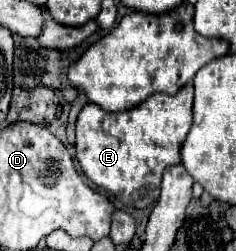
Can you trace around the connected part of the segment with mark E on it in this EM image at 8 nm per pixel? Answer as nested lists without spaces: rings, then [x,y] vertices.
[[[188,82],[178,94],[152,94],[142,104],[126,112],[106,112],[96,104],[86,104],[76,122],[76,156],[84,174],[100,188],[112,192],[126,206],[146,208],[158,200],[162,174],[168,166],[180,162],[180,146],[192,126],[194,86]]]

